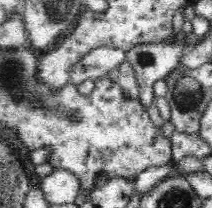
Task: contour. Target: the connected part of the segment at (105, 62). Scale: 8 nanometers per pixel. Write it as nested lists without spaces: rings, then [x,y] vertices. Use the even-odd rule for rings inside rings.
[[[98,47],[88,51],[70,71],[70,82],[76,87],[86,80],[106,77],[111,70],[118,68],[125,60],[125,51],[114,47]]]

